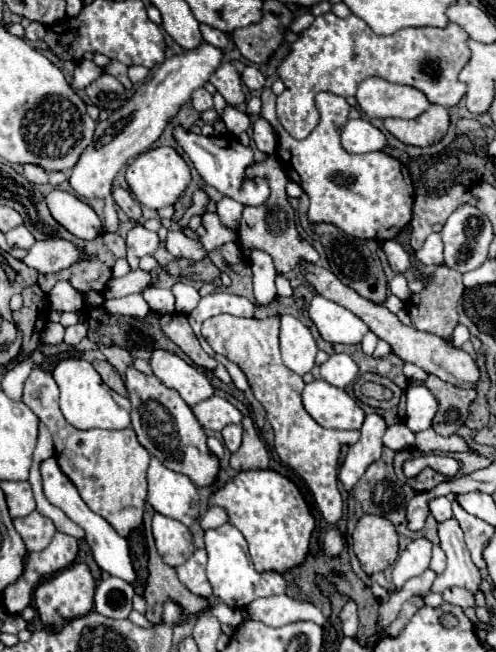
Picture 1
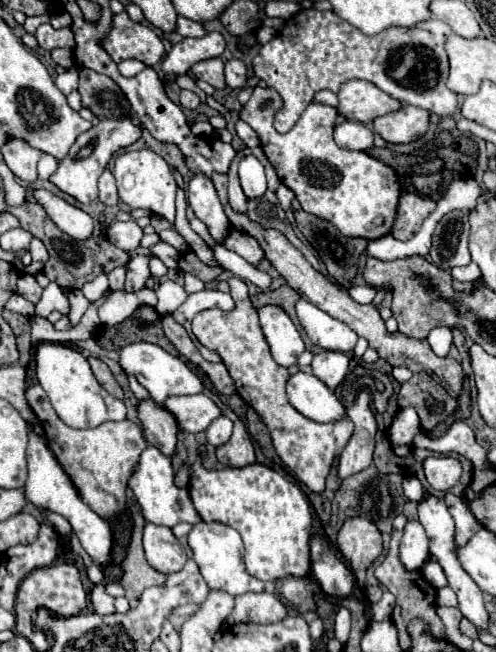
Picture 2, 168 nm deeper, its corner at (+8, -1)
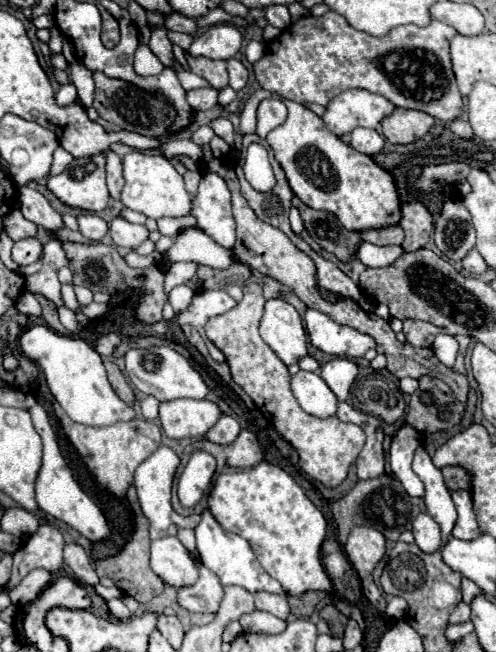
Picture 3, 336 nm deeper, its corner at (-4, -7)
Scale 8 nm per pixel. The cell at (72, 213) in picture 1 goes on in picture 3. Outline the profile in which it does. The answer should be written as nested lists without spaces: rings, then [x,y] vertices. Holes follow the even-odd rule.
[[[96,214],[78,216],[78,224],[80,224],[80,232],[90,240],[102,240],[108,232],[108,224]]]

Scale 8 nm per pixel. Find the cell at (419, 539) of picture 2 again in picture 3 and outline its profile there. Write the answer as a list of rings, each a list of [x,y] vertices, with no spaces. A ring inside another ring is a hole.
[[[426,512],[416,516],[416,520],[412,522],[412,532],[422,552],[436,552],[442,544],[440,526]]]

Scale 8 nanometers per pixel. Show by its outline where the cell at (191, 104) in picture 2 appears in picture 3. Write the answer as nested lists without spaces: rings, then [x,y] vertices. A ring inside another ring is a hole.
[[[198,88],[198,90],[190,90],[186,92],[186,102],[194,108],[194,110],[210,110],[218,100],[216,100],[216,90],[214,88]]]

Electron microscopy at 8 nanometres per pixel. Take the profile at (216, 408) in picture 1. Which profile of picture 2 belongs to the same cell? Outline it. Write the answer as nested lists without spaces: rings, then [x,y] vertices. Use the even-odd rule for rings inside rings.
[[[206,394],[166,398],[164,406],[176,416],[180,430],[192,434],[204,432],[216,418],[222,416],[222,410]]]

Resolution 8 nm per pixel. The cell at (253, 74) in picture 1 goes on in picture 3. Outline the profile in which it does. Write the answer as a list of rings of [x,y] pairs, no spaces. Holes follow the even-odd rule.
[[[230,58],[226,64],[228,64],[230,86],[232,86],[234,90],[242,90],[242,88],[246,86],[246,82],[248,82],[248,70],[246,70],[246,68],[242,66],[242,62],[236,60],[236,58]]]

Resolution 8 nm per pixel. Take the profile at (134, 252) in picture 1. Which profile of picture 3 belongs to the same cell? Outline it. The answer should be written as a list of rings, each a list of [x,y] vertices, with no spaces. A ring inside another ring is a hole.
[[[118,216],[110,224],[110,236],[112,236],[116,246],[132,250],[134,246],[142,244],[148,238],[148,230],[146,230],[146,226],[132,224],[132,222],[128,222],[128,220]]]

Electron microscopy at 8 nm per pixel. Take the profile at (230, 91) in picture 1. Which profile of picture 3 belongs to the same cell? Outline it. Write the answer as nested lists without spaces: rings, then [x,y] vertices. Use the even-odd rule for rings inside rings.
[[[188,52],[186,54],[186,62],[190,66],[190,70],[198,76],[202,76],[204,80],[210,82],[212,88],[224,88],[228,86],[228,72],[226,72],[226,62],[224,60],[210,60],[210,58],[204,58],[204,56],[190,56]]]

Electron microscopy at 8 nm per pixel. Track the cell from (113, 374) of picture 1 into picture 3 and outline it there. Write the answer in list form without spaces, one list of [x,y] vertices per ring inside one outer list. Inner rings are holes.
[[[106,362],[106,372],[108,372],[108,380],[110,380],[114,392],[116,392],[128,406],[132,406],[132,404],[134,404],[134,392],[132,392],[132,386],[128,384],[126,376],[120,372],[120,368],[118,368],[114,362]]]

